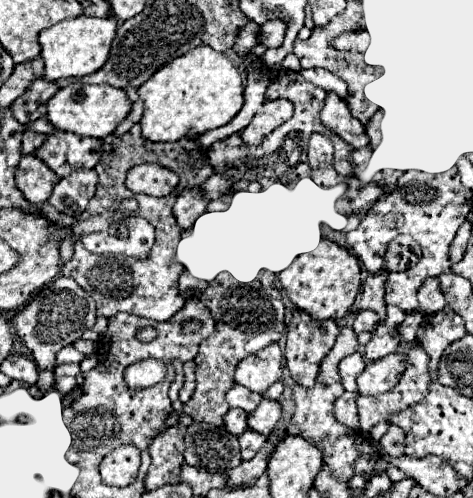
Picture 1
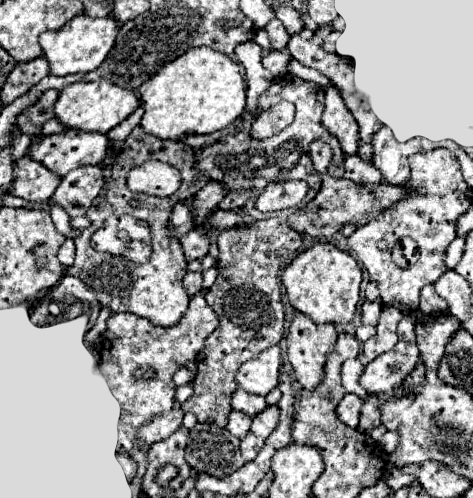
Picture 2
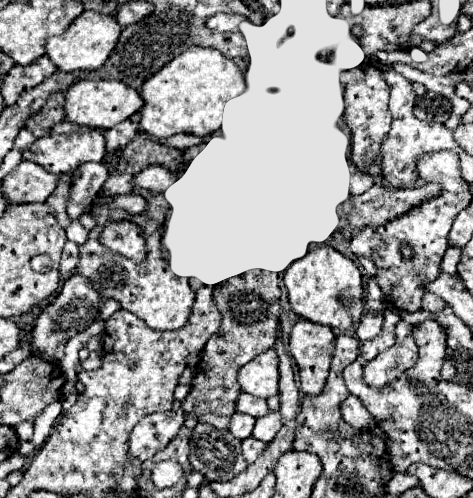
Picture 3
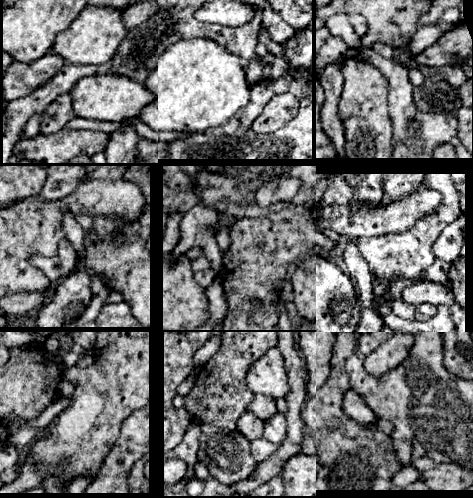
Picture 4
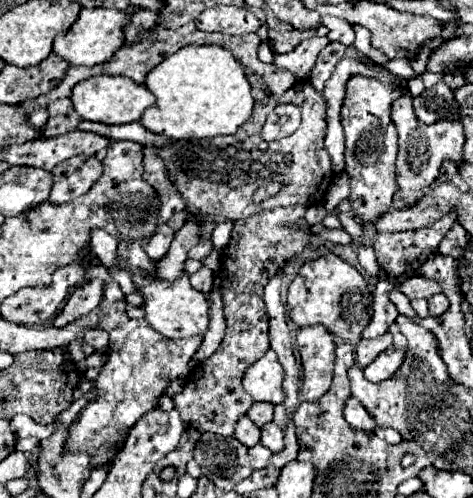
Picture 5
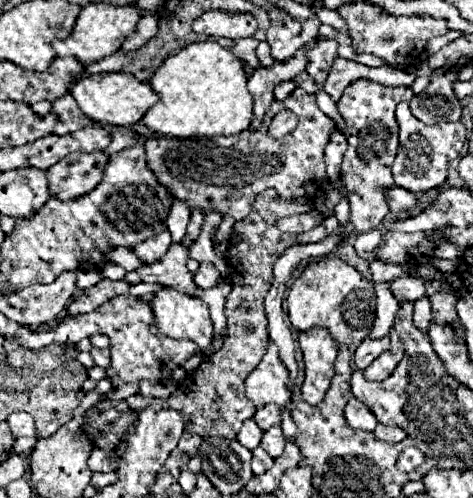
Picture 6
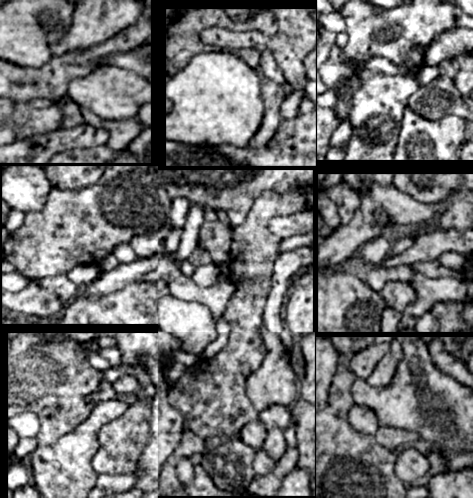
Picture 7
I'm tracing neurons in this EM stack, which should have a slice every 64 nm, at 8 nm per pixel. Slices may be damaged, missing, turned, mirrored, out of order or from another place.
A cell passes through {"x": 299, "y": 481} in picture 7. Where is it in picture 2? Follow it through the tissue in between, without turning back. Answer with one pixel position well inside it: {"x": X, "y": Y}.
{"x": 296, "y": 468}

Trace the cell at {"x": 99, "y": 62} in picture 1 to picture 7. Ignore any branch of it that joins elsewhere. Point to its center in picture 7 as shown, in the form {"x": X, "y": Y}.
{"x": 97, "y": 18}

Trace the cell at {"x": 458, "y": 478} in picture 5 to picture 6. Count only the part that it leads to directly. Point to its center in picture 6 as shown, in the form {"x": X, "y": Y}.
{"x": 451, "y": 489}

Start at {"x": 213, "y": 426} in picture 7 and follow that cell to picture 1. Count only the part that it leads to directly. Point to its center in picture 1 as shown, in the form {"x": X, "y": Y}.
{"x": 248, "y": 309}

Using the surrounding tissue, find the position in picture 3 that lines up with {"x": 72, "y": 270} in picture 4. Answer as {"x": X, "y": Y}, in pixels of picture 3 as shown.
{"x": 80, "y": 275}

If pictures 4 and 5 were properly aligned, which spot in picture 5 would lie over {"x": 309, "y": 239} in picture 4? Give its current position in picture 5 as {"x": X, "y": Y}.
{"x": 304, "y": 241}

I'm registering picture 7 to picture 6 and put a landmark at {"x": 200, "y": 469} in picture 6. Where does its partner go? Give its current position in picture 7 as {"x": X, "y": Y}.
{"x": 200, "y": 466}

